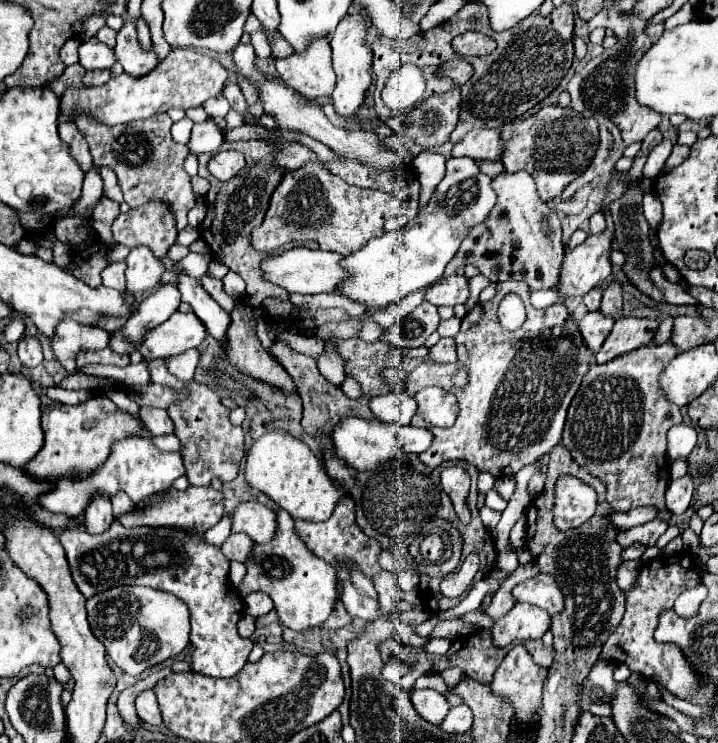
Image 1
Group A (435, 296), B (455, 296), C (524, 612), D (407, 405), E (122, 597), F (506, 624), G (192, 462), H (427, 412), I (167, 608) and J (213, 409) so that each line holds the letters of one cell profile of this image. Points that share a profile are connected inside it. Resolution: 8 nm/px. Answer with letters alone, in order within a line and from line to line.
A B
C F
D
E I
G J
H

